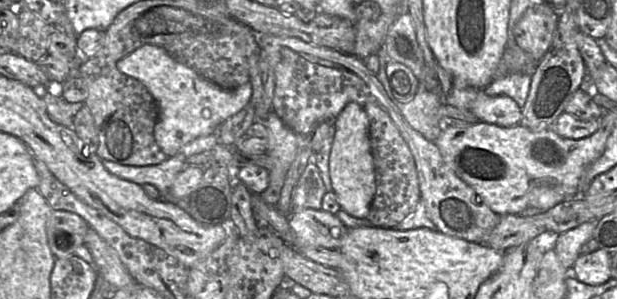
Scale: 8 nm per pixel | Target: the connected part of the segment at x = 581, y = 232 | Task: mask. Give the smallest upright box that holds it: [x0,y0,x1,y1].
[554,221,598,271]

